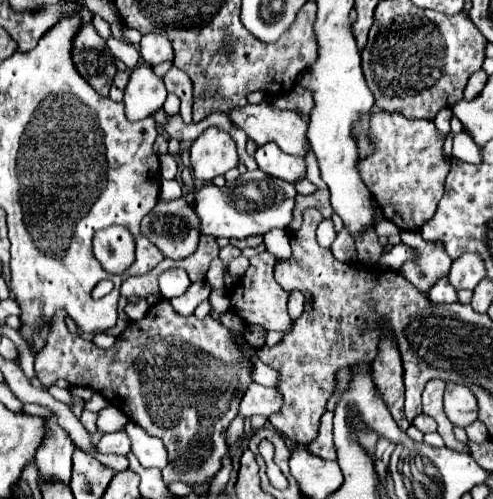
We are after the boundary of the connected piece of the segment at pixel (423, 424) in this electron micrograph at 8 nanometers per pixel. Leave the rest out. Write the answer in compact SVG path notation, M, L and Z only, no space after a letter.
M418 415L416 419L414 419L414 427L418 427L422 433L430 433L430 431L436 431L436 421L432 419L432 417L428 417L428 415Z

